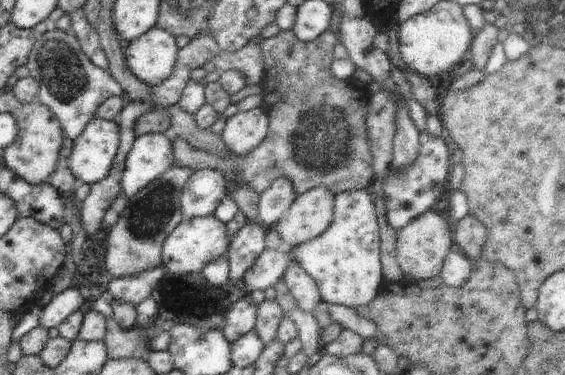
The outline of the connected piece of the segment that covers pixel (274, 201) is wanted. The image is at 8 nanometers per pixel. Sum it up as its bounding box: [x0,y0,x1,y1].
[257,177,296,228]

